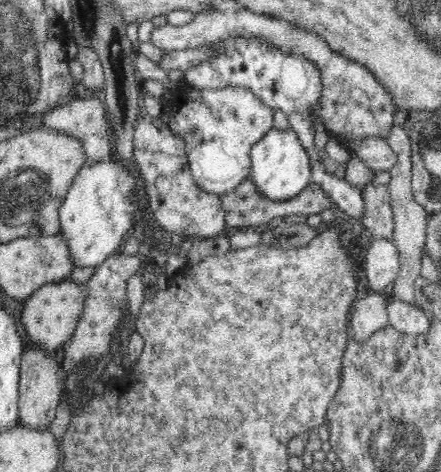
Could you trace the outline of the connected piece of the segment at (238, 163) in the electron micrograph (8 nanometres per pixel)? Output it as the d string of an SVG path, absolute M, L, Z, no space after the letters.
M185 85L177 87L164 105L164 113L169 117L168 126L186 145L188 164L196 185L210 195L223 196L237 188L242 181L250 178L252 161L250 150L257 141L263 139L267 129L273 125L273 108L267 106L253 90L243 86L227 85L222 88L197 89Z

